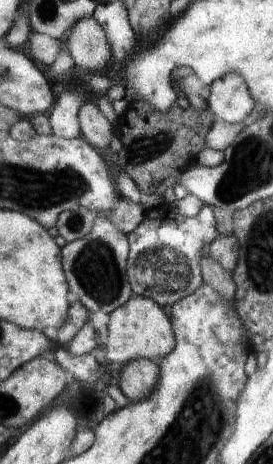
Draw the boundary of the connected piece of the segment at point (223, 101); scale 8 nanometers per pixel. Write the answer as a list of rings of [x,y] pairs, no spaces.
[[[237,73],[225,75],[223,79],[214,81],[209,93],[206,103],[212,111],[210,116],[223,119],[231,125],[243,121],[255,107],[247,83]]]

